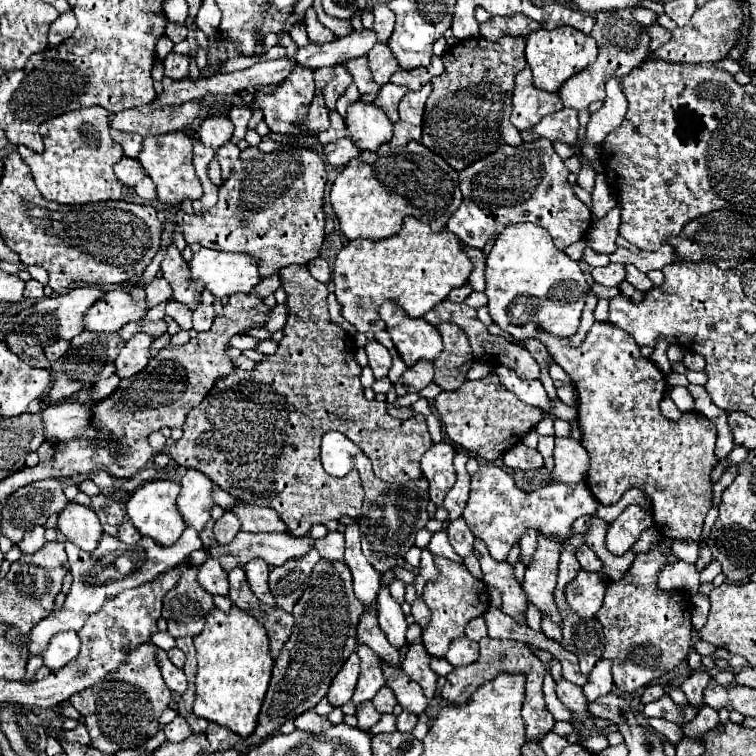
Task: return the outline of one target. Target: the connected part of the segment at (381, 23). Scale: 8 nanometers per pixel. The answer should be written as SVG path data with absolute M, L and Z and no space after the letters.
M386 4L376 6L374 8L374 26L372 26L372 32L376 32L380 42L388 42L392 30L394 30L394 14L390 14L390 10L386 10Z

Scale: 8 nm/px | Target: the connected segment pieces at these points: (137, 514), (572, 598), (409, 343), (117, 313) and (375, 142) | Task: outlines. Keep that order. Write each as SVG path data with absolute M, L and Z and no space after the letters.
M150 480L144 486L140 486L138 490L134 490L130 500L126 502L126 512L132 520L132 524L140 530L140 534L154 538L160 546L172 546L182 536L182 532L186 528L186 522L176 506L178 492L180 492L180 482Z
M580 570L578 576L566 586L566 600L568 606L578 616L592 618L602 606L602 598L606 592L606 578L600 576L598 572L588 572Z
M384 302L380 318L386 322L394 348L406 366L414 366L418 360L432 360L442 352L438 330L422 318L410 318L398 304Z
M124 288L108 290L108 300L96 302L86 314L86 330L118 332L128 322L138 322L150 308L146 302L136 302Z
M352 102L348 106L346 124L350 130L350 138L360 150L374 152L380 144L390 142L392 138L392 124L382 108L366 102Z

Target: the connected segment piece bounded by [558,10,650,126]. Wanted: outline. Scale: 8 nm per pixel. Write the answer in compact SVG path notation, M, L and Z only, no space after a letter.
M630 10L598 12L596 14L596 24L594 24L590 34L598 42L598 58L596 58L596 62L590 64L588 68L584 68L582 72L574 74L570 80L566 80L564 86L558 92L560 98L564 100L566 108L578 110L580 126L588 124L588 116L590 116L588 104L606 98L606 92L604 92L606 80L610 80L614 76L628 74L634 66L638 66L638 62L644 62L648 58L648 46L650 46L650 36L648 36L646 28L638 26L638 22L630 14Z

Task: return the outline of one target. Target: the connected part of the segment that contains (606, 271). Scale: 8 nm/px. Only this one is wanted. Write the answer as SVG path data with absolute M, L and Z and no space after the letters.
M608 264L604 268L594 268L592 278L594 278L594 282L598 282L602 286L618 286L620 282L626 280L626 266Z

